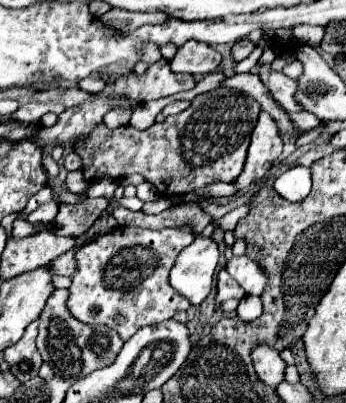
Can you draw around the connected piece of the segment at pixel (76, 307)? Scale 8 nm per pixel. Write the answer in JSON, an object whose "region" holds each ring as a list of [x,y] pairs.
{"region":[[[118,226],[116,230],[84,244],[76,254],[78,270],[72,276],[70,286],[68,308],[72,316],[90,326],[104,324],[128,340],[138,328],[172,318],[178,310],[188,310],[188,298],[172,290],[168,274],[178,252],[192,240],[192,226],[162,230]]]}

